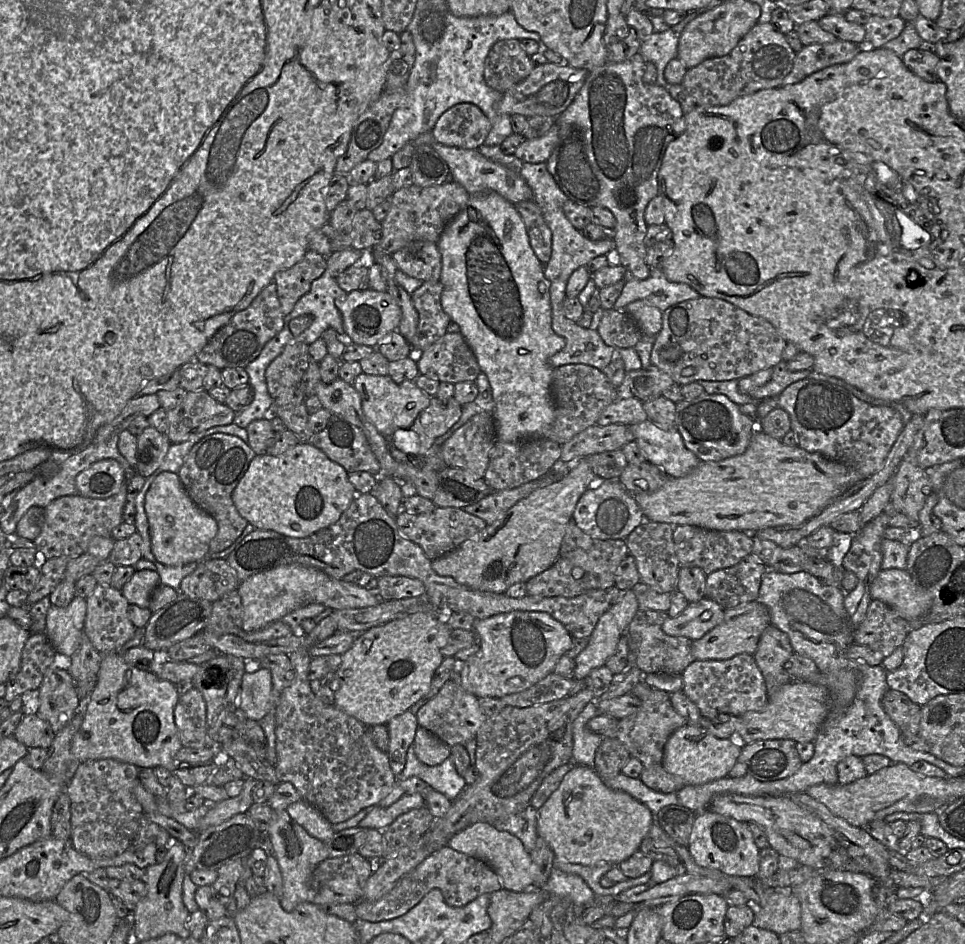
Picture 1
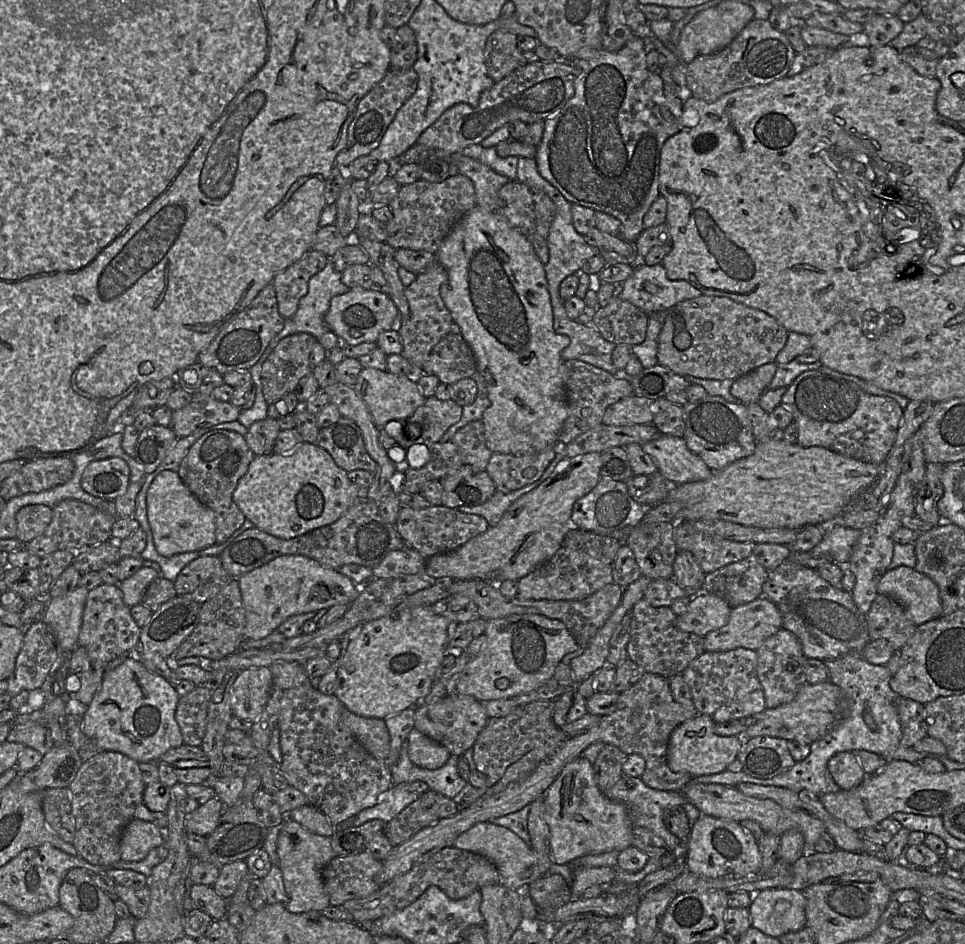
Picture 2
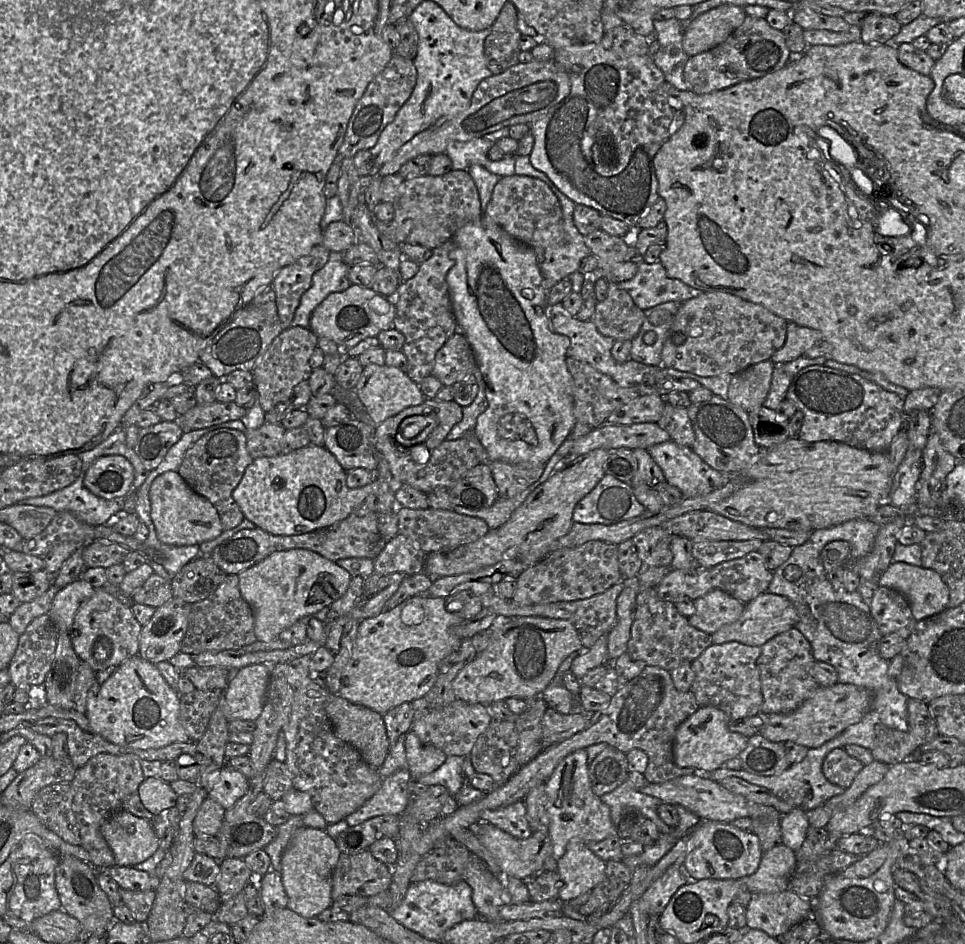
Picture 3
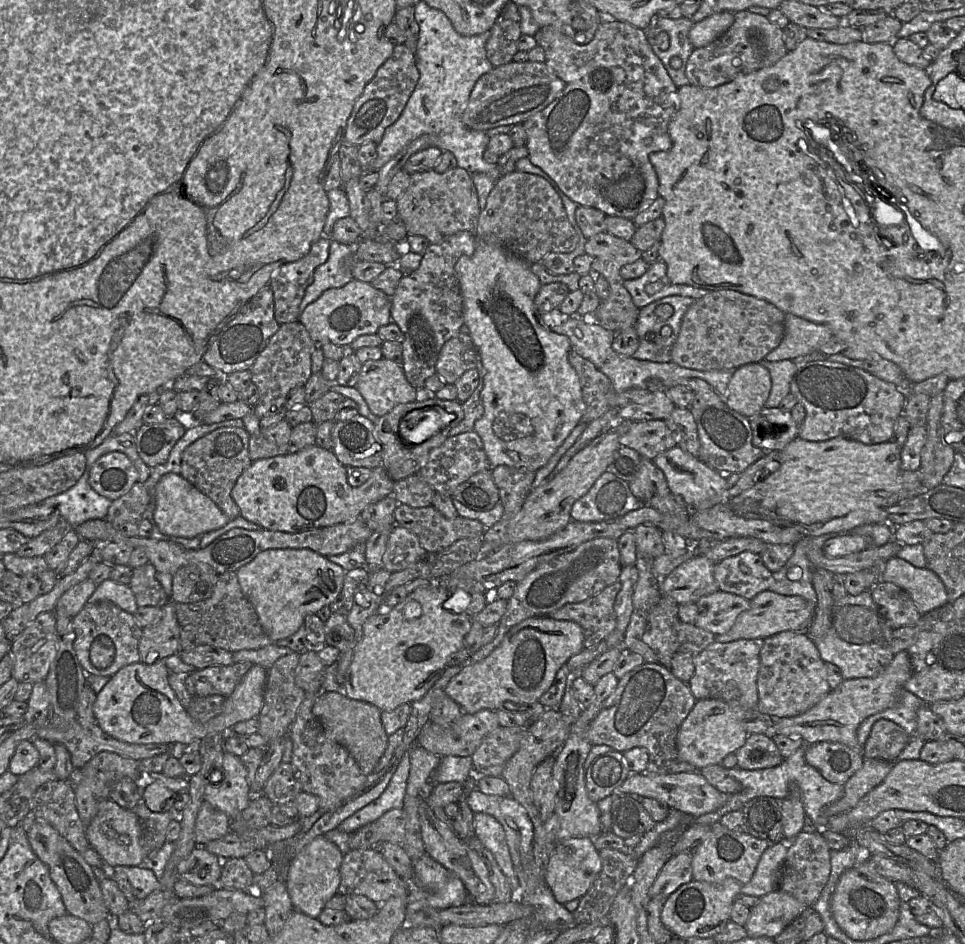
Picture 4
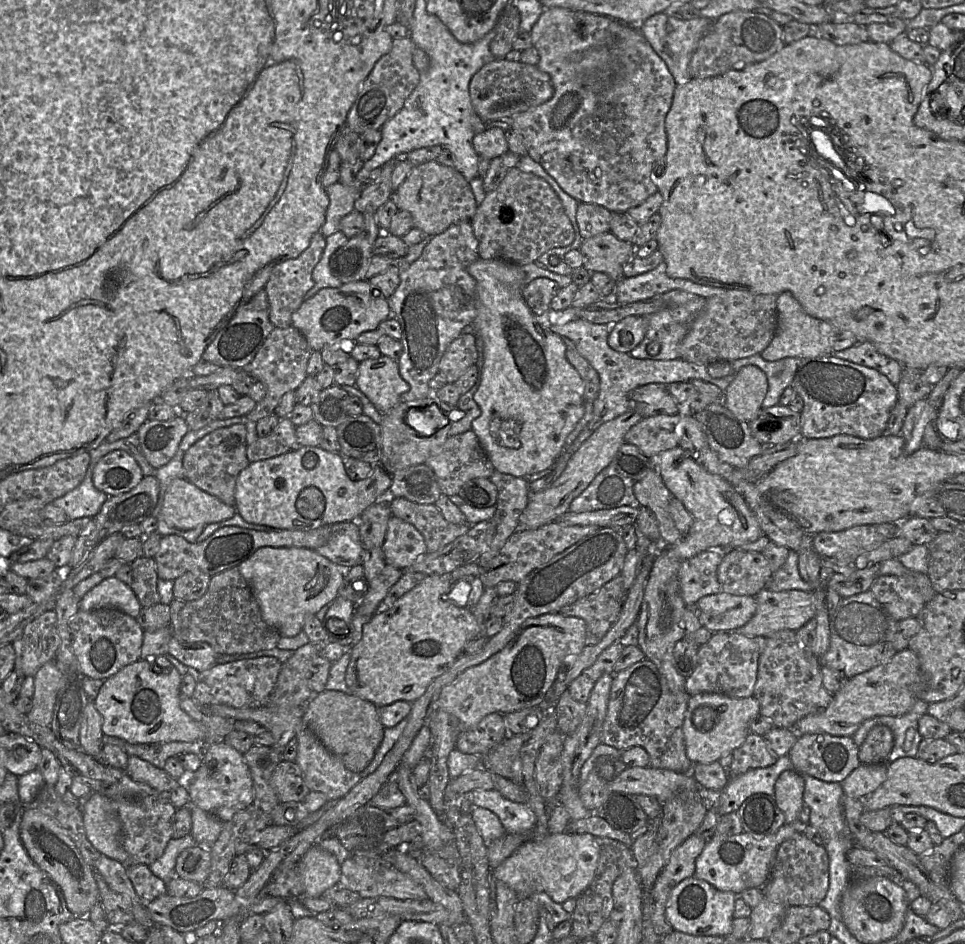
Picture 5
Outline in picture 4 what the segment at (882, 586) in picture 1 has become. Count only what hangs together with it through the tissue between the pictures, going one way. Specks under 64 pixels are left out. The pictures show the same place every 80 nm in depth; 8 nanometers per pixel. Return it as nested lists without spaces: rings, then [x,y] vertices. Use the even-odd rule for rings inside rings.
[[[896,555],[886,561],[881,581],[904,589],[921,615],[948,602],[946,588],[937,574],[927,567],[917,568]]]

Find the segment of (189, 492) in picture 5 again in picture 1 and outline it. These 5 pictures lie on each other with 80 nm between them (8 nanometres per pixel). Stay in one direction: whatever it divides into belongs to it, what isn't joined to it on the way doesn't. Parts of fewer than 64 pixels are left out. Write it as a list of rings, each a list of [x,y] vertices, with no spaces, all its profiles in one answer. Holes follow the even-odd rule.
[[[165,471],[153,480],[146,494],[145,510],[152,552],[159,562],[167,566],[181,566],[204,559],[218,532],[218,524],[209,513],[191,500],[177,473]]]

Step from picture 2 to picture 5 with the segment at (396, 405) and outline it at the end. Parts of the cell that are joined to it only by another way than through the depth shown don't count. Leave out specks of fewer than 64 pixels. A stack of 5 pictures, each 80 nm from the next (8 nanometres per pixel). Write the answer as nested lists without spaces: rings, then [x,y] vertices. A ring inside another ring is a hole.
[[[383,355],[359,362],[356,386],[381,413],[396,406],[400,396],[410,389],[399,373],[397,361]]]

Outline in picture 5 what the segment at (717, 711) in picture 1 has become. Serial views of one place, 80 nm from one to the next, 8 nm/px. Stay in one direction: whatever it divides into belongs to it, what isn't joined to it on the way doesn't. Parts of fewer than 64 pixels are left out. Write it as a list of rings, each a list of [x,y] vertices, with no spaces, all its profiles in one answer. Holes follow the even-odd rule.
[[[737,631],[713,633],[710,640],[699,647],[697,665],[686,678],[685,691],[694,696],[701,693],[723,694],[731,698],[747,698],[754,695],[760,655],[765,647],[763,636],[748,637]]]

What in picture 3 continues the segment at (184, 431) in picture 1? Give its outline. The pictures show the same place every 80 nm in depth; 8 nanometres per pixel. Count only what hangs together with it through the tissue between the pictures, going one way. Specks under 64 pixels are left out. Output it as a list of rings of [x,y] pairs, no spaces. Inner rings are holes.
[[[215,401],[206,405],[195,405],[179,416],[178,421],[184,431],[192,431],[241,419],[246,410],[245,407],[237,405],[235,401],[229,403]]]

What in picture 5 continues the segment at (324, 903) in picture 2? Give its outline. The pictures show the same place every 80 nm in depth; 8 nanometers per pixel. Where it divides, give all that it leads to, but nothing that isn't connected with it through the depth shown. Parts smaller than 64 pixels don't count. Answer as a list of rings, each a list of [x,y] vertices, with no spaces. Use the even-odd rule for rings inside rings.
[[[314,844],[299,860],[298,876],[304,898],[321,898],[325,891],[339,883],[341,864],[332,853]]]

